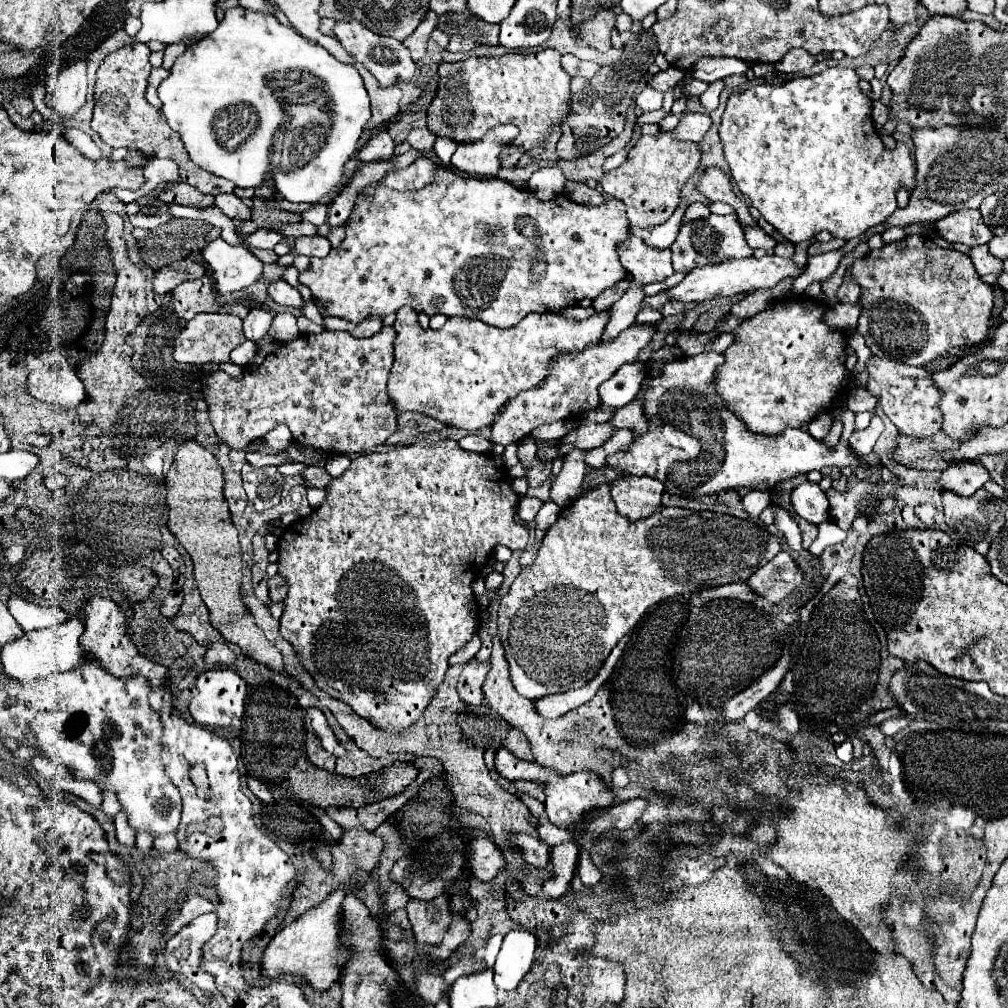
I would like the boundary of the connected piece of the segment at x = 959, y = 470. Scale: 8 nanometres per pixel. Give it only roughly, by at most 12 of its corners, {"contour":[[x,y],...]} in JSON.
{"contour":[[961,461],[943,471],[939,485],[971,495],[987,481],[981,463]]}

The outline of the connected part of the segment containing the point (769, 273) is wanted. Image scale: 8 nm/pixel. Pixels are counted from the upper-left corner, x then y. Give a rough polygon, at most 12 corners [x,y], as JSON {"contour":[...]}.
{"contour":[[765,255],[693,269],[667,293],[645,297],[669,297],[705,301],[775,287],[805,265]]}

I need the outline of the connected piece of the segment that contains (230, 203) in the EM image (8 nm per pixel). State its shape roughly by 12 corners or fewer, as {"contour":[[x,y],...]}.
{"contour":[[235,193],[217,195],[215,205],[231,219],[249,221],[251,209]]}

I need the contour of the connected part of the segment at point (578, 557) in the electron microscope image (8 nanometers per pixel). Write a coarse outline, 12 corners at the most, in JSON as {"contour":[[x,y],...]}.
{"contour":[[607,485],[497,611],[515,689],[587,685],[651,605],[743,583],[765,527]]}

